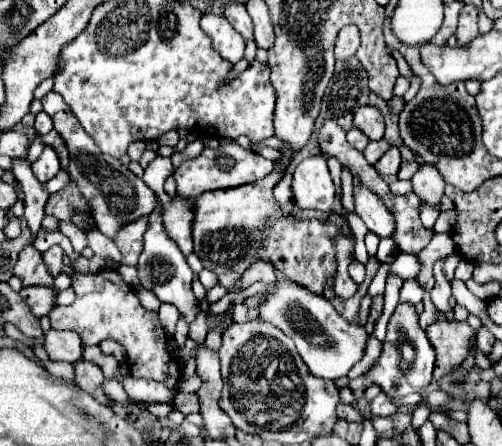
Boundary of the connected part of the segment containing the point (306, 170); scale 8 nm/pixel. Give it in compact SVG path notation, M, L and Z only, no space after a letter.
M315 154L297 164L293 172L293 200L297 208L329 212L335 200L335 186L327 170L325 154Z

